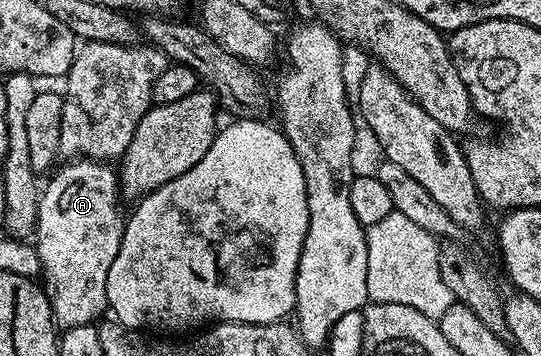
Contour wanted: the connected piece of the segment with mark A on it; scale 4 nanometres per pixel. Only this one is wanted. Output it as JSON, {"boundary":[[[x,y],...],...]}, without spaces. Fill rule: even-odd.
{"boundary":[[[81,158],[64,165],[68,166],[61,165],[51,175],[53,178],[49,180],[48,187],[45,185],[40,194],[34,245],[40,257],[42,282],[46,287],[48,299],[52,301],[52,317],[55,318],[57,327],[69,330],[75,326],[95,323],[101,317],[99,314],[108,310],[106,276],[122,244],[126,214],[125,211],[120,211],[119,206],[119,202],[122,202],[120,179],[109,163]]]}

